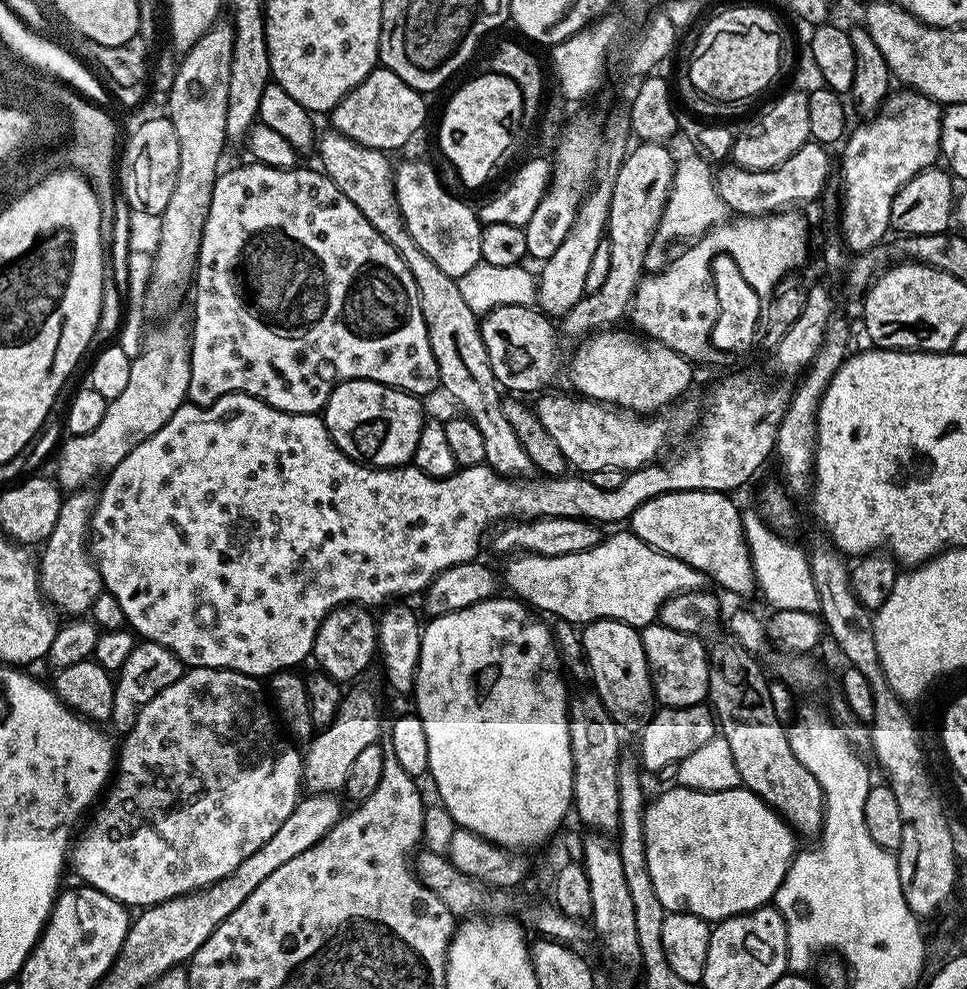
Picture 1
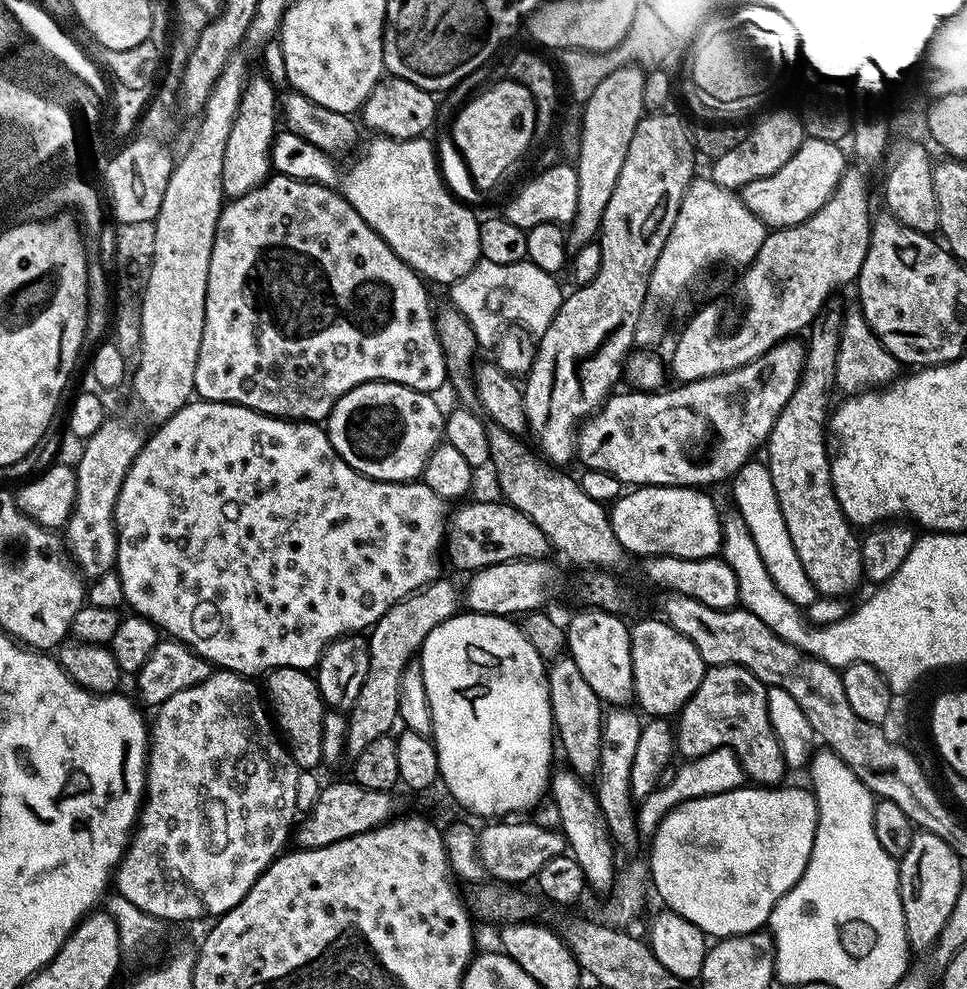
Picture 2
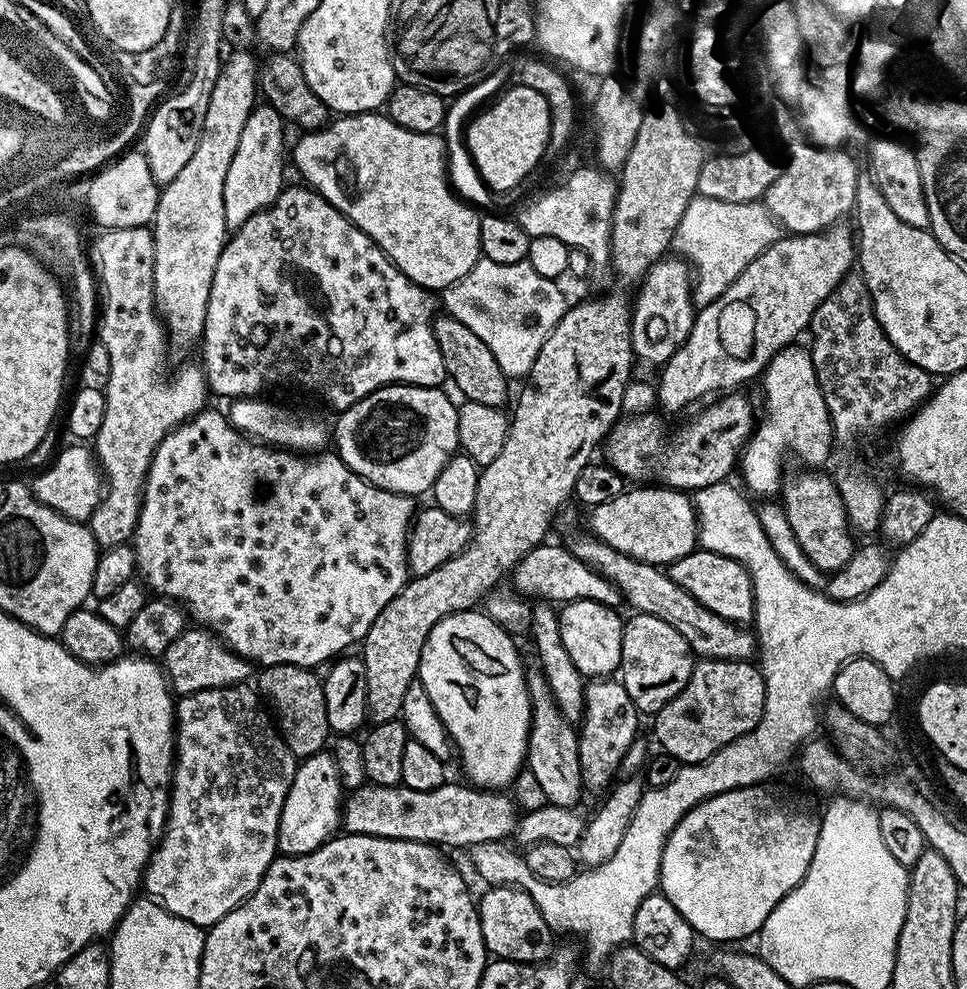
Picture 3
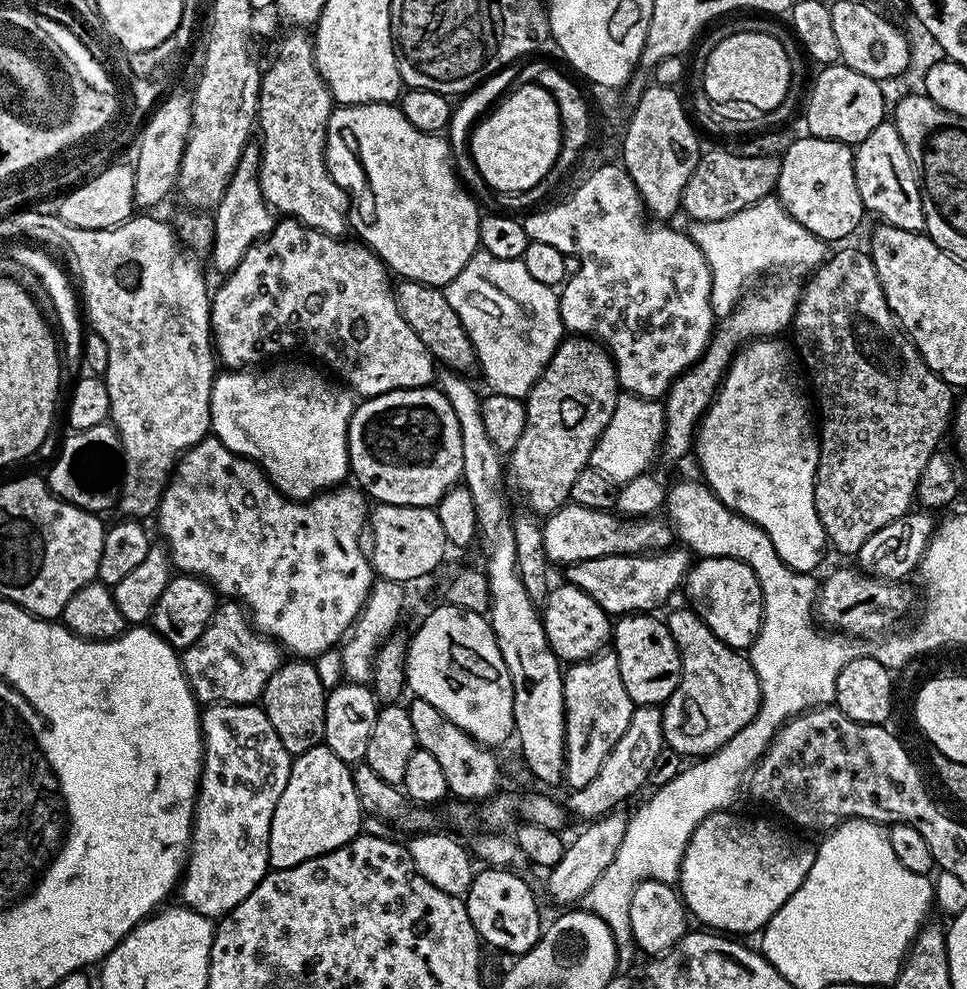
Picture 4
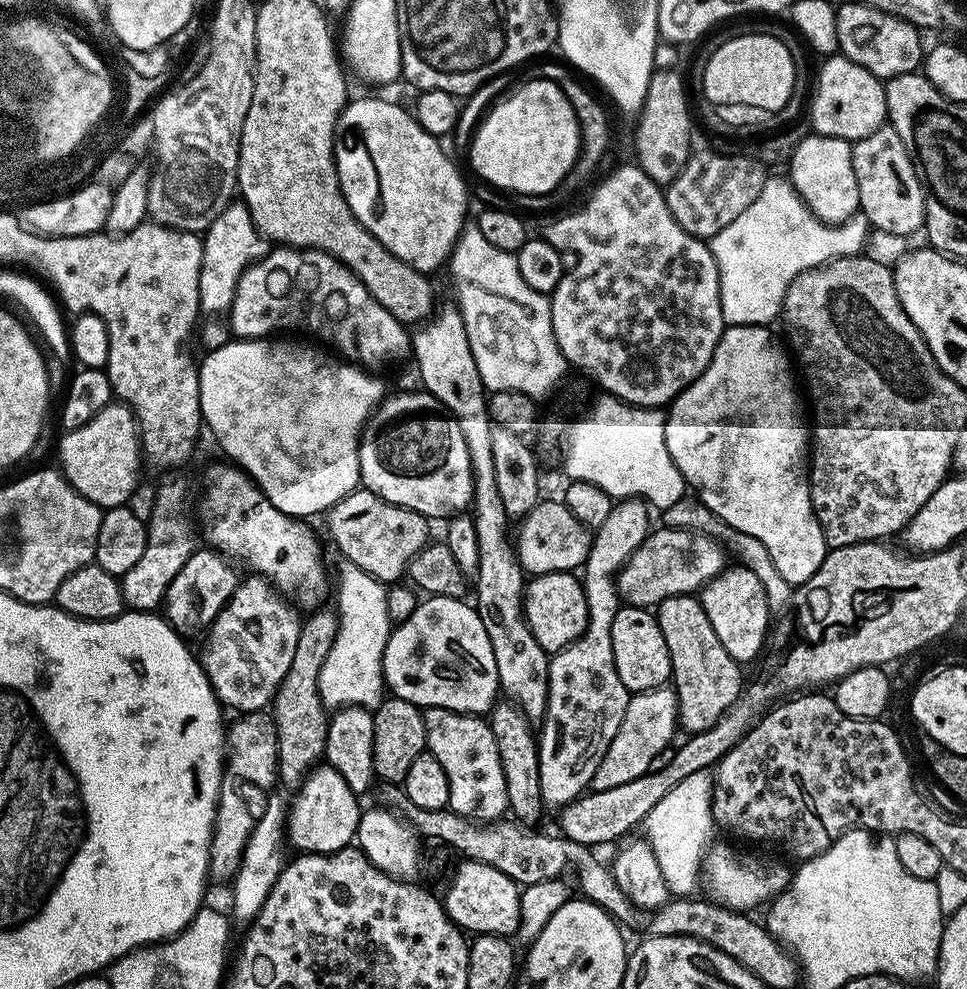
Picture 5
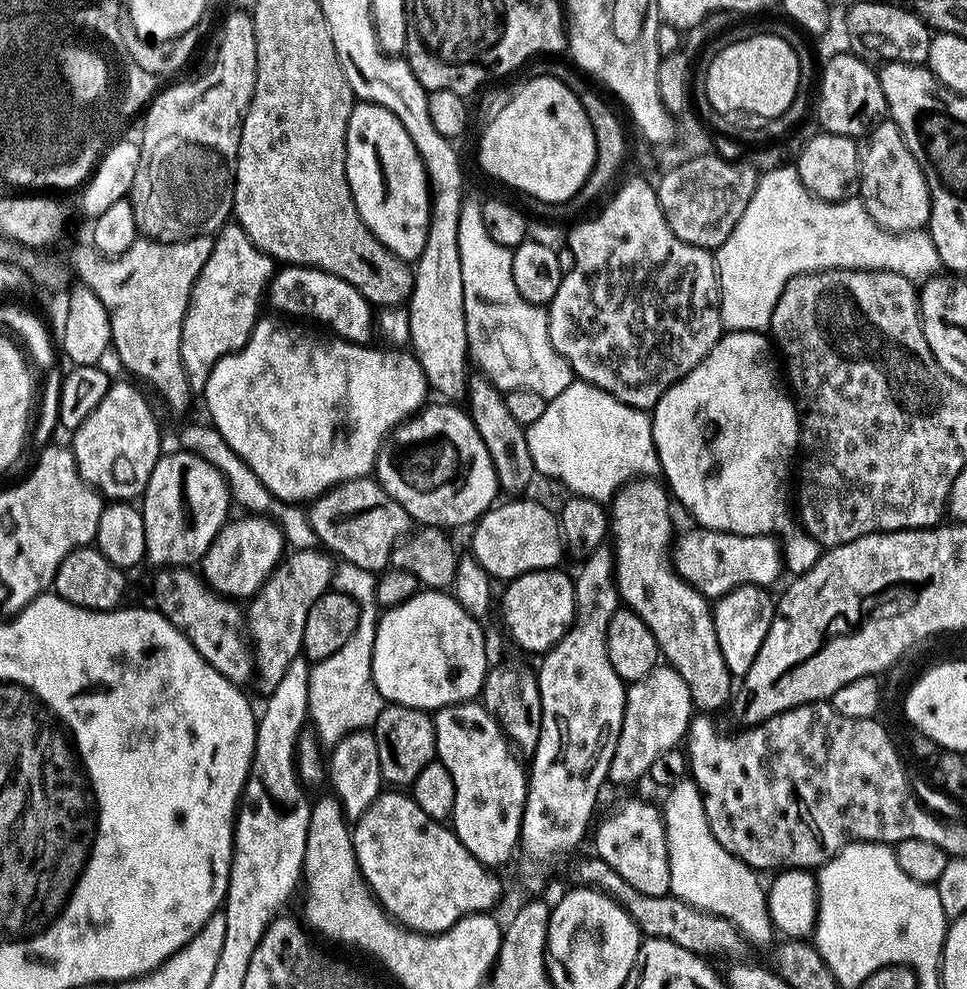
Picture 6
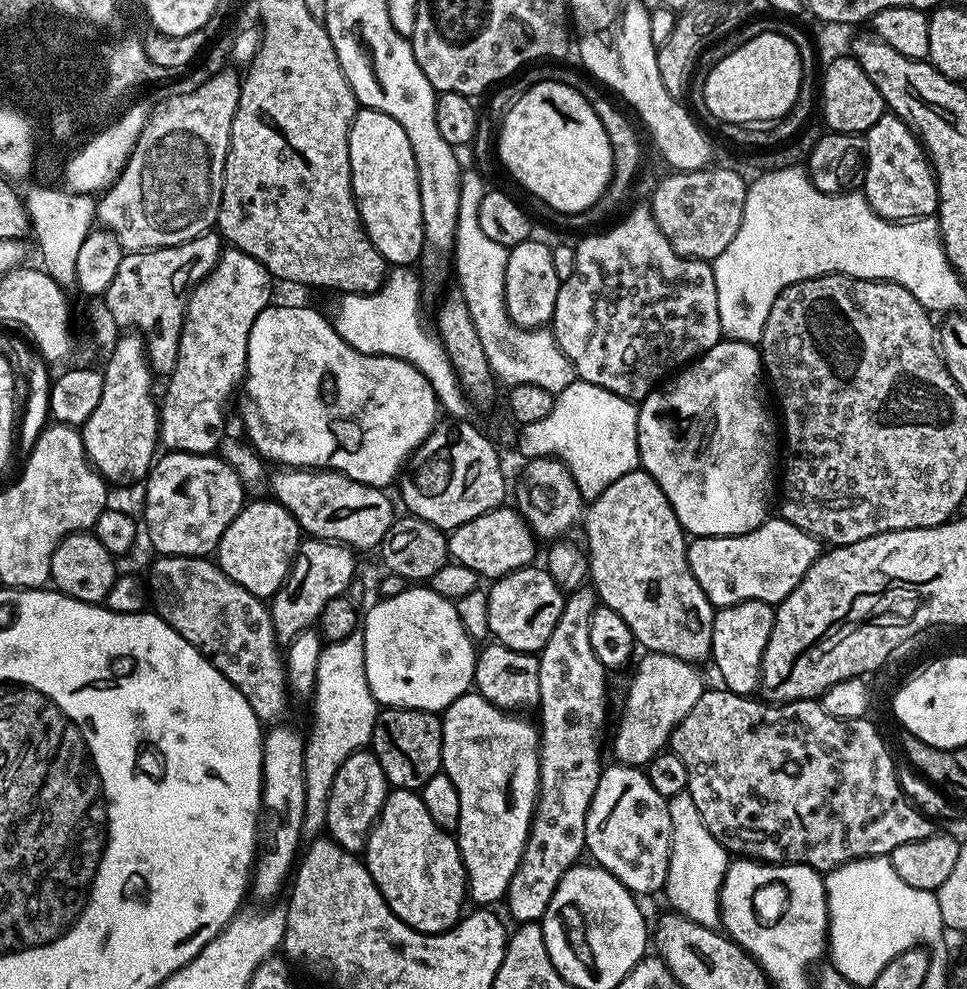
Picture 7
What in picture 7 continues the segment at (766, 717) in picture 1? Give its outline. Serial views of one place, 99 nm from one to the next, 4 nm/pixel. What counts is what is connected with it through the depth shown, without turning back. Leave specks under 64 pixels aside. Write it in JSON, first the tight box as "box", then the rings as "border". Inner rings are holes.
{"box":[584,470,714,665],"border":[[[635,470],[610,482],[602,494],[587,505],[584,512],[584,536],[588,539],[588,575],[599,603],[614,614],[622,614],[626,626],[634,634],[637,645],[648,652],[670,654],[699,665],[712,655],[712,618],[714,609],[702,586],[688,565],[688,540],[684,527],[678,522],[662,486],[651,474]]]}

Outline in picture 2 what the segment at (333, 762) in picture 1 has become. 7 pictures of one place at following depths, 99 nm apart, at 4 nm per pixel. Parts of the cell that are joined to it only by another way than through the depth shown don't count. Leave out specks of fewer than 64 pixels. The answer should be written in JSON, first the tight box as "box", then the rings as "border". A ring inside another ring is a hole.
{"box":[346,578,462,758],"border":[[[437,578],[425,588],[419,588],[417,592],[407,596],[405,600],[400,600],[386,614],[382,614],[380,621],[372,625],[367,633],[368,653],[370,654],[370,670],[366,670],[366,682],[362,682],[362,690],[358,694],[358,699],[354,701],[354,706],[348,711],[348,747],[346,749],[349,757],[355,758],[362,754],[367,744],[374,742],[374,738],[382,738],[393,731],[392,727],[398,724],[398,686],[402,680],[402,670],[406,670],[408,661],[419,653],[424,645],[426,634],[434,630],[442,622],[446,622],[451,616],[457,615],[462,608],[462,592],[459,587],[455,588],[450,581],[445,578]]]}

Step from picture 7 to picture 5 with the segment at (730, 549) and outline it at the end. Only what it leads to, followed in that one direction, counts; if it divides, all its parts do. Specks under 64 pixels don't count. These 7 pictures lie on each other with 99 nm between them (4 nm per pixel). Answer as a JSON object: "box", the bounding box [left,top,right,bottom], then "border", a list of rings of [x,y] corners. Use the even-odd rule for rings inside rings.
{"box":[616,526,726,609],"border":[[[660,526],[649,531],[642,546],[630,554],[628,563],[616,575],[616,589],[620,592],[621,601],[627,602],[633,608],[655,609],[666,598],[675,596],[691,596],[699,593],[700,589],[715,578],[726,567],[726,549],[718,540],[713,540],[705,532],[697,532],[690,528],[669,528]]]}

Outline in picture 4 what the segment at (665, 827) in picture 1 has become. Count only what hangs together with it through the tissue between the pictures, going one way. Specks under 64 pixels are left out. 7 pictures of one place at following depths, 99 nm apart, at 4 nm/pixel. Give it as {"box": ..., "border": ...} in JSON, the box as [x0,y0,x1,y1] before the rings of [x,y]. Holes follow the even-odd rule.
{"box":[686,810,816,934],"border":[[[732,810],[710,814],[688,843],[686,872],[696,876],[696,916],[703,927],[720,934],[759,933],[768,920],[802,886],[816,848],[772,828],[768,820],[736,817]]]}

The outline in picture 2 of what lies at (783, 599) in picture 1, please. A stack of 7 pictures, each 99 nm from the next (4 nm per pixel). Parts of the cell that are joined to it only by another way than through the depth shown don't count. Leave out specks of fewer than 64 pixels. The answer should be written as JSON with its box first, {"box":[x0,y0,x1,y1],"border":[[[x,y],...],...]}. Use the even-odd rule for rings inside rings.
{"box":[730,463,818,606],"border":[[[756,463],[743,464],[730,481],[732,496],[736,499],[735,511],[739,512],[742,522],[746,522],[750,538],[754,538],[754,546],[758,546],[758,554],[762,554],[762,562],[770,578],[774,578],[774,586],[778,586],[778,590],[782,590],[790,602],[807,606],[818,597],[816,587],[810,578],[806,578],[806,570],[802,570],[802,562],[798,562],[794,542],[790,542],[790,530],[786,530],[786,518],[782,518],[782,506],[778,506],[778,494],[774,494],[774,482],[770,482],[768,465]]]}

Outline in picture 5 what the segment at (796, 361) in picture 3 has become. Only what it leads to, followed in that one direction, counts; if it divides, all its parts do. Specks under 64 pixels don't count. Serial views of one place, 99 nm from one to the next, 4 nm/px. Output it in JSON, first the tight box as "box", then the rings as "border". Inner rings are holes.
{"box":[665,324,830,586],"border":[[[763,324],[725,327],[710,366],[706,366],[695,382],[679,392],[667,409],[665,442],[687,487],[700,491],[700,503],[723,524],[729,524],[742,534],[750,534],[750,538],[758,538],[758,542],[766,546],[778,574],[782,574],[790,586],[799,586],[814,578],[830,549],[812,509],[812,495],[808,489],[810,424],[806,419],[805,405],[804,408],[800,405],[802,392],[797,377],[796,380],[792,377],[793,361],[781,337],[776,337],[771,330]]]}

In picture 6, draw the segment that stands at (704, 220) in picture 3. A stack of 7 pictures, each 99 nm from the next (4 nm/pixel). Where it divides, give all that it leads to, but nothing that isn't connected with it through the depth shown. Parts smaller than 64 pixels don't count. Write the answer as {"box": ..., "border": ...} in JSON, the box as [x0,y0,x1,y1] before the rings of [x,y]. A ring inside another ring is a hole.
{"box":[714,166,941,332],"border":[[[792,166],[775,168],[757,179],[750,206],[746,206],[730,238],[715,251],[714,259],[720,284],[721,325],[729,331],[740,332],[767,329],[786,282],[802,273],[828,271],[831,268],[854,268],[860,271],[888,269],[916,282],[935,275],[941,267],[937,248],[927,231],[888,233],[874,223],[859,198],[820,200],[813,192],[806,190],[802,178]]]}

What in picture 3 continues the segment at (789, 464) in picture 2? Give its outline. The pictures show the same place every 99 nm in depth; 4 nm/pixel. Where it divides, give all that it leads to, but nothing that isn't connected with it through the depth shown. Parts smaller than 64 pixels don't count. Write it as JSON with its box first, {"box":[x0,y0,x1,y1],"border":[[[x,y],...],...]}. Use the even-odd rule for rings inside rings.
{"box":[782,470,854,574],"border":[[[800,470],[797,476],[789,475],[782,484],[782,507],[790,522],[790,530],[794,530],[794,538],[798,538],[798,546],[814,562],[819,572],[833,574],[841,571],[850,562],[854,553],[852,546],[853,529],[848,522],[835,479],[824,470]]]}

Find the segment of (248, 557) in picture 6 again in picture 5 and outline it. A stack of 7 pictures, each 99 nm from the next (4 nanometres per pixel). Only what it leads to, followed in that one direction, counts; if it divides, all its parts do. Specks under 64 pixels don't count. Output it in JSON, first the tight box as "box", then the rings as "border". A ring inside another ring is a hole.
{"box":[162,547,242,638],"border":[[[197,547],[192,557],[186,562],[186,566],[182,566],[182,570],[178,570],[178,574],[174,574],[174,582],[170,582],[164,595],[162,615],[168,625],[178,635],[185,638],[196,636],[200,631],[201,635],[205,630],[211,628],[212,623],[216,620],[216,615],[224,609],[226,602],[230,602],[234,590],[240,584],[242,576],[236,571],[238,571],[237,565],[227,556],[217,552],[215,548]]]}

